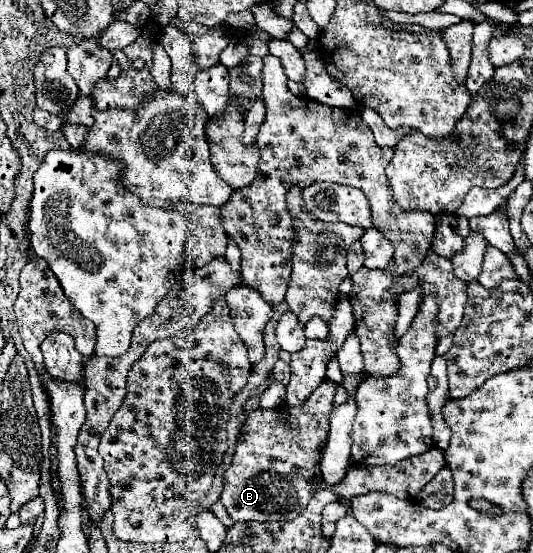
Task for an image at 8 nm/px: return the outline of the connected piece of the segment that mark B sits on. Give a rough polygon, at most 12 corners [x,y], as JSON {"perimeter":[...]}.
{"perimeter":[[336,384],[246,416],[220,502],[294,520],[322,470]]}

